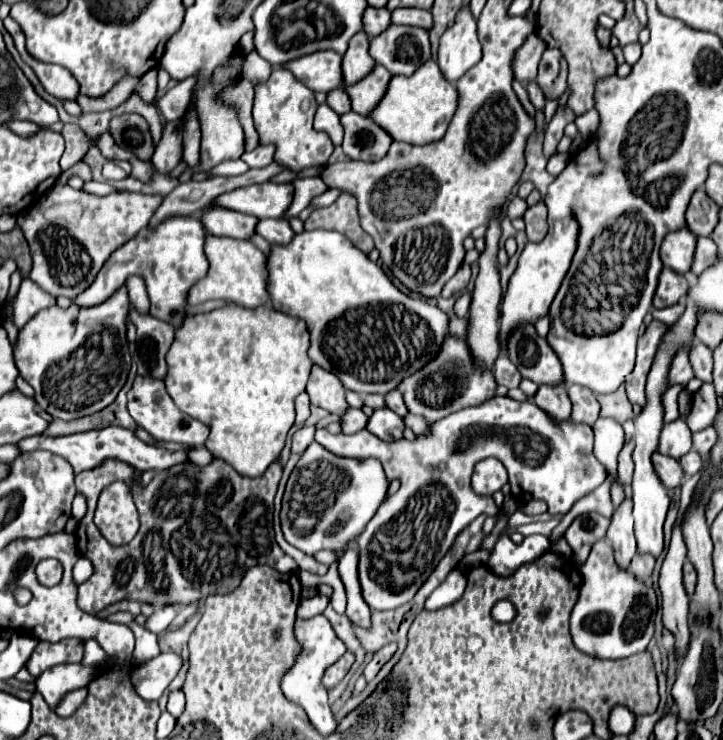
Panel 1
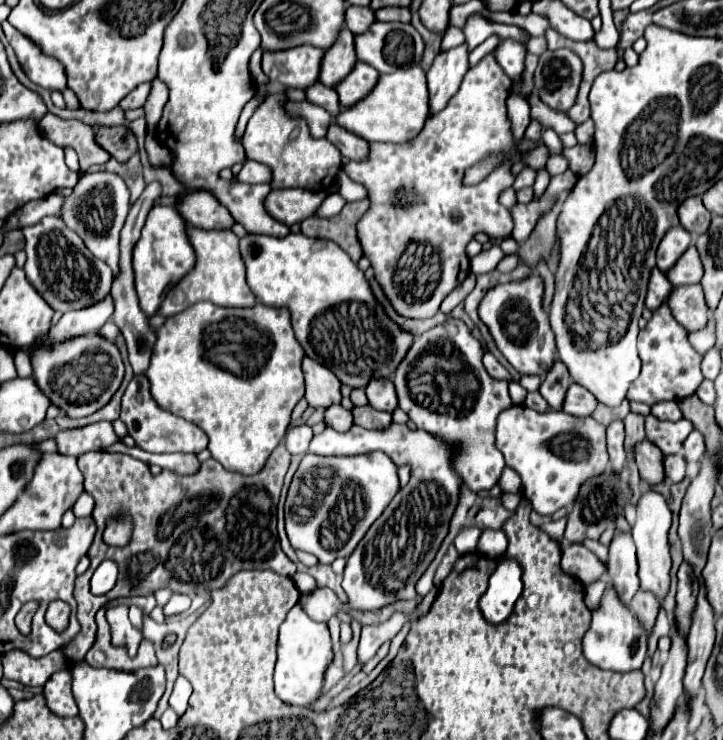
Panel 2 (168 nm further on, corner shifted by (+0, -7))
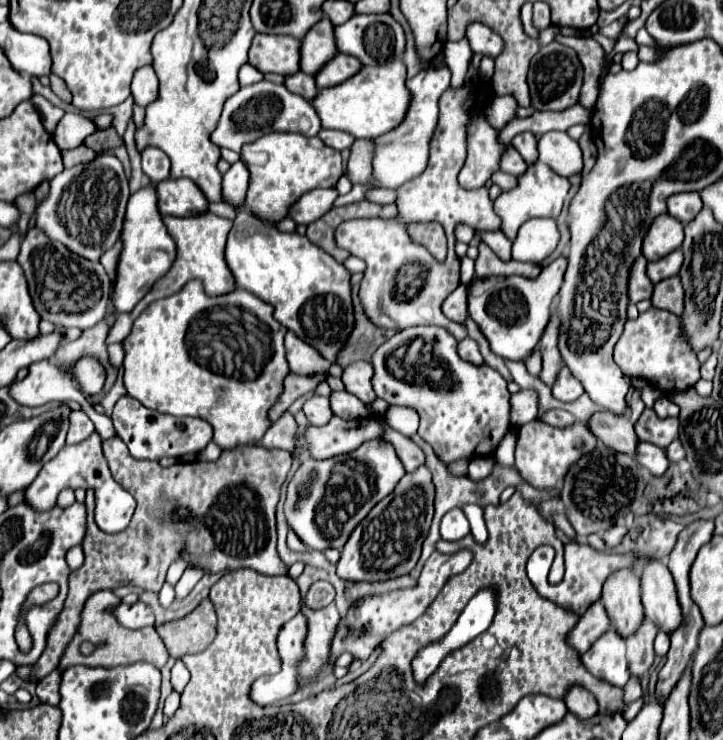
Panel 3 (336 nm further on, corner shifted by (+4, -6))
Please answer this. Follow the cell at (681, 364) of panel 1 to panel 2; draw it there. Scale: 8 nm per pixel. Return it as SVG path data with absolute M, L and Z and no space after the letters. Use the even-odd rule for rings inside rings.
M663 303L657 311L653 311L651 321L645 325L645 329L639 331L637 349L643 365L641 365L641 375L629 387L627 393L629 401L639 401L647 405L655 405L659 401L679 401L693 395L701 385L703 381L699 369L701 355L689 345L685 327L681 327L675 321L667 303Z

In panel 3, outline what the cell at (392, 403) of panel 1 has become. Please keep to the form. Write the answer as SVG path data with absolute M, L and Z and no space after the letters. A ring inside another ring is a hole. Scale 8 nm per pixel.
M357 360L357 362L351 362L345 370L343 370L343 384L345 384L345 390L355 394L361 402L365 404L371 404L375 400L375 394L373 394L373 386L371 386L371 376L373 376L373 366L371 362L363 362L363 360Z

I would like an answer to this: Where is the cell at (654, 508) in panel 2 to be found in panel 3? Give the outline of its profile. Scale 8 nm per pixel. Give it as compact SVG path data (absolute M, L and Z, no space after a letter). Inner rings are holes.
M649 560L641 574L641 598L645 616L659 628L659 632L673 634L681 622L681 606L677 600L675 582L667 566L657 560Z

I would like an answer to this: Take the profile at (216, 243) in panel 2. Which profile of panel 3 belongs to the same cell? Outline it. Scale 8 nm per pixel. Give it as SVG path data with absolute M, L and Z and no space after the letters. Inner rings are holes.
M203 212L203 214L197 214L197 216L187 216L187 218L179 218L179 216L163 216L163 224L167 226L171 238L175 240L177 244L177 258L173 262L173 266L169 268L169 272L165 276L161 276L153 288L147 292L147 296L129 312L129 314L119 314L117 316L117 322L115 326L109 330L107 334L107 340L105 344L113 344L113 342L121 342L135 318L145 310L145 306L149 306L151 302L159 300L159 298L167 298L169 294L175 294L177 290L181 290L181 286L185 286L185 282L193 280L193 278L199 278L205 286L205 292L209 296L217 296L217 294L227 294L229 290L235 288L233 284L233 276L229 274L229 268L225 264L225 242L227 242L227 234L231 230L231 220L229 218L221 218L221 216L215 216L211 212Z

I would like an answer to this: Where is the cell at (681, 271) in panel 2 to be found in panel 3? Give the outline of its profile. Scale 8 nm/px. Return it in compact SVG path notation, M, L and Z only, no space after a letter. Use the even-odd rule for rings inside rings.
M673 250L665 258L655 260L655 262L649 262L647 264L647 274L649 274L649 280L653 284L657 284L657 282L661 282L665 278L677 276L677 270L679 268L681 268L681 250Z

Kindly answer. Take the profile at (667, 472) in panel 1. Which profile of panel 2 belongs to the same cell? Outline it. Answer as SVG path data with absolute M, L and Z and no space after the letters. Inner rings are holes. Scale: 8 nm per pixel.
M645 439L645 443L637 443L637 467L643 481L649 485L659 485L665 481L665 457L653 443Z

